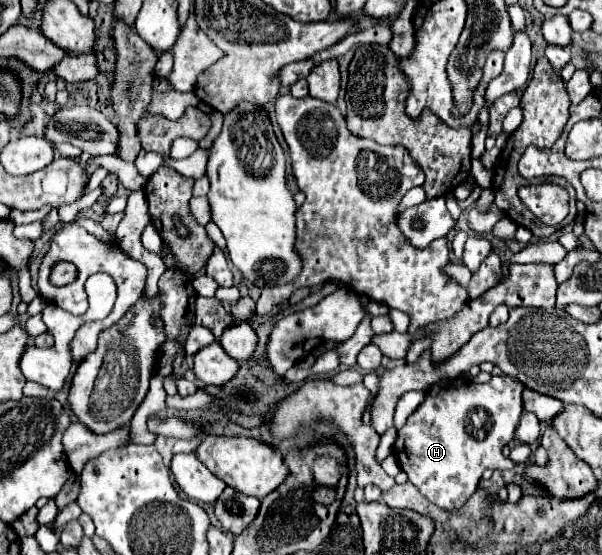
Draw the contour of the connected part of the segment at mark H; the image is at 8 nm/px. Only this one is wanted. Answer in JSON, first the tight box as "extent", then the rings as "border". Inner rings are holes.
{"extent":[392,376,522,510],"border":[[[492,376],[488,384],[472,384],[470,380],[454,378],[432,384],[426,390],[424,402],[408,416],[408,422],[398,430],[392,454],[396,456],[400,468],[408,474],[408,480],[426,496],[432,504],[444,510],[458,510],[476,492],[476,486],[486,468],[510,470],[516,464],[502,454],[504,444],[514,440],[514,430],[522,414],[522,382],[510,376]]]}

